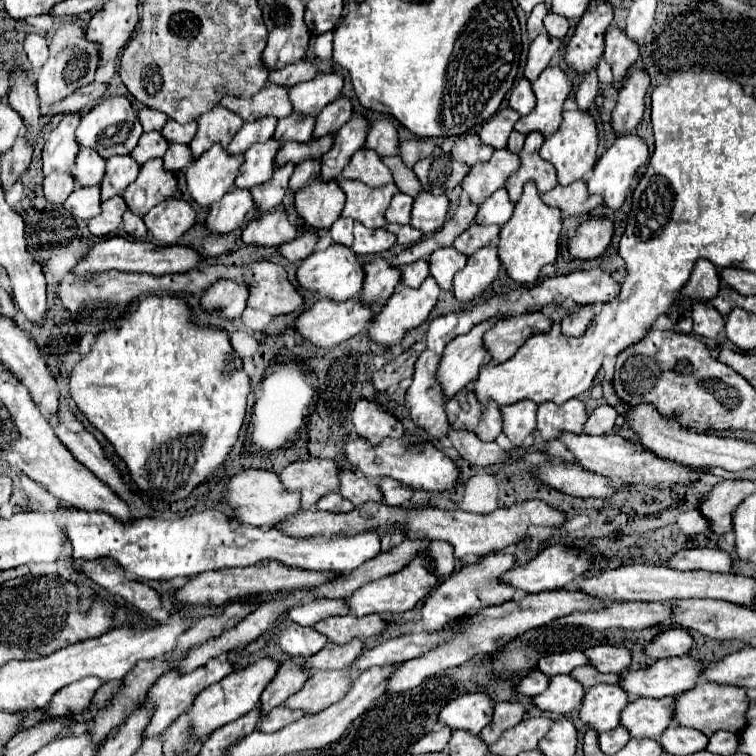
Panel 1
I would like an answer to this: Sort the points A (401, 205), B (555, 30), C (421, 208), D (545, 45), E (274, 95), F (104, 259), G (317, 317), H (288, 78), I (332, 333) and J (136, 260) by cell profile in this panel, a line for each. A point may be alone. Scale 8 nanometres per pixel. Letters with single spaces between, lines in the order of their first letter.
A
B
C
D
E
F J
G I
H

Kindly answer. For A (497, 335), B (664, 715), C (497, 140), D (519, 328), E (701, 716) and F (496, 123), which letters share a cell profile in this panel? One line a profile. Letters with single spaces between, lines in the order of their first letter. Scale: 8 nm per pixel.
A D
B
C F
E

